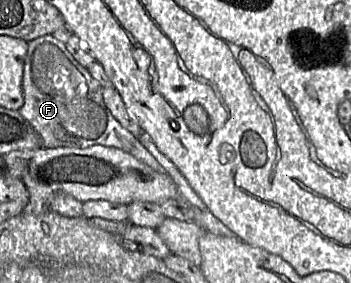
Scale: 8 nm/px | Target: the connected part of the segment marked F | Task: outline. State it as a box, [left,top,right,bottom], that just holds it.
[18,34,163,172]

